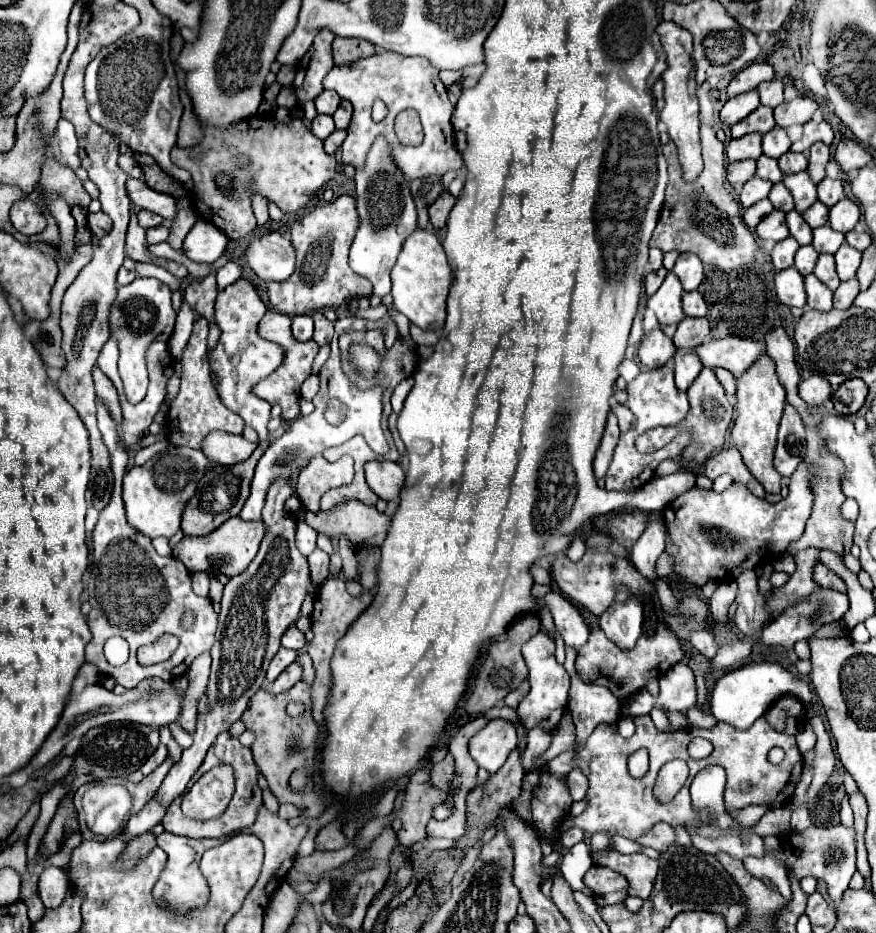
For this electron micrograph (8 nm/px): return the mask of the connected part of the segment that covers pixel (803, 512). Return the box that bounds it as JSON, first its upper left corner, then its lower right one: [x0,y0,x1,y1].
[663,463,813,587]

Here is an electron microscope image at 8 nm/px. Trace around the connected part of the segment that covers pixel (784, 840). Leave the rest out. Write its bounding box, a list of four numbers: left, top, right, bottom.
[773,825,857,891]

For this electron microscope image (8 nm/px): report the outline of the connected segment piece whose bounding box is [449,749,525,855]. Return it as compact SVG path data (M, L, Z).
M515 749L515 751L509 755L507 763L505 763L495 775L491 775L489 781L487 781L485 785L475 787L475 789L467 795L467 829L465 829L465 835L461 837L461 841L455 841L453 847L451 847L449 851L463 851L463 853L467 855L469 849L473 849L473 847L481 847L481 837L483 837L487 825L493 823L493 821L497 819L499 809L505 807L505 805L509 805L513 799L519 797L519 793L521 793L521 779L523 779L523 773L525 773L525 769L523 769L523 765L521 765L519 751Z

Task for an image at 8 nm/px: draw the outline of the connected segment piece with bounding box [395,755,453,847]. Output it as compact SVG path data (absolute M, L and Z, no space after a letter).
M447 755L447 759L439 765L431 765L429 769L423 769L421 773L417 771L411 779L409 779L409 785L405 789L405 799L403 799L403 805L401 809L395 813L395 817L399 817L403 821L403 827L397 831L397 839L401 845L405 847L411 847L413 843L419 843L427 837L425 833L425 827L433 815L433 807L435 805L441 805L447 801L449 797L449 791L451 791L451 773L453 773L453 757Z

